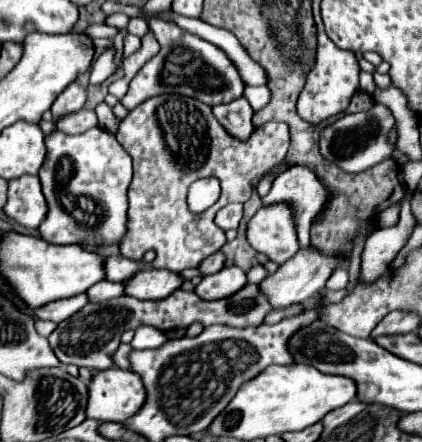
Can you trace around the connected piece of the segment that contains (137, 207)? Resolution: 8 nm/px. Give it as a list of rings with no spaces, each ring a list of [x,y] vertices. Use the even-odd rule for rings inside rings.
[[[158,95],[158,97],[150,97],[146,103],[140,103],[120,123],[116,139],[134,161],[134,177],[128,189],[128,201],[130,201],[128,233],[120,243],[120,251],[126,259],[142,263],[144,267],[168,269],[174,273],[188,267],[198,267],[202,259],[222,249],[222,245],[226,243],[226,235],[214,223],[214,215],[230,201],[242,201],[242,203],[248,201],[252,195],[250,181],[256,179],[258,175],[264,175],[274,165],[278,165],[286,157],[288,143],[290,143],[286,123],[276,123],[276,121],[258,127],[250,135],[250,139],[242,143],[226,133],[226,129],[214,117],[212,107],[206,107],[204,103],[198,103],[198,99],[190,99],[184,95]],[[202,177],[216,177],[222,185],[222,195],[210,209],[202,213],[192,213],[186,203],[186,193],[188,187]],[[148,249],[156,249],[156,259],[152,263],[142,261]]]

